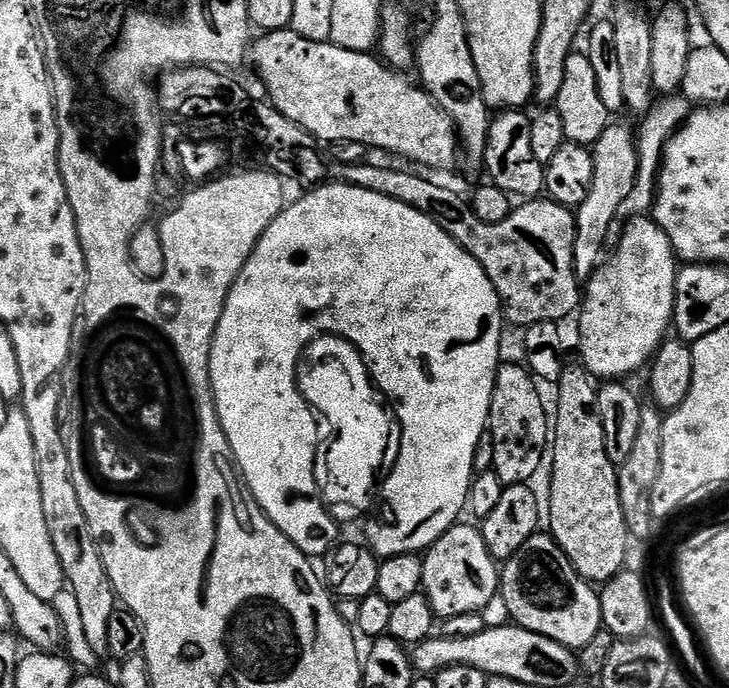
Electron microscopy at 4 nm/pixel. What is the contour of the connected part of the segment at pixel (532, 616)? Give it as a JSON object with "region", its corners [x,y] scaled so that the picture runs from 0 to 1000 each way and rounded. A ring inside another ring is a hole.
{"region":[[[756,778],[730,779],[711,805],[690,815],[686,860],[694,869],[698,897],[712,911],[760,927],[778,942],[801,943],[826,913],[819,856],[796,837]]]}

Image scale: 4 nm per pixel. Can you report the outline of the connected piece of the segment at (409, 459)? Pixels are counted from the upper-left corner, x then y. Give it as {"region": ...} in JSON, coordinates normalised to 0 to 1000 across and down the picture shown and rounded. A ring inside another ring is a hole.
{"region":[[[446,265],[418,278],[422,281],[413,291],[406,291],[402,297],[399,292],[384,314],[370,323],[370,328],[348,358],[337,387],[332,387],[332,398],[326,398],[321,416],[314,422],[313,438],[305,451],[305,462],[299,468],[299,480],[294,485],[288,509],[288,549],[291,576],[296,581],[296,600],[316,642],[316,654],[324,669],[328,690],[357,740],[418,808],[449,810],[464,782],[455,775],[455,756],[450,756],[450,750],[439,744],[439,733],[428,727],[428,645],[433,641],[433,622],[428,622],[428,605],[422,605],[422,593],[417,593],[412,576],[406,576],[406,564],[401,564],[401,528],[406,523],[409,503],[416,503],[422,488],[440,483],[444,477],[458,480],[458,485],[469,485],[473,491],[488,494],[488,500],[499,506],[499,517],[505,517],[505,541],[516,541],[516,552],[521,552],[532,576],[543,581],[543,593],[549,593],[549,605],[554,610],[554,657],[549,657],[549,676],[540,688],[538,741],[527,754],[521,785],[516,785],[510,801],[521,811],[564,802],[576,805],[591,797],[595,788],[601,788],[601,782],[606,782],[606,776],[612,776],[612,770],[617,770],[620,763],[632,754],[631,743],[635,746],[642,731],[642,714],[650,696],[650,657],[656,640],[669,619],[678,555],[689,533],[686,493],[691,488],[691,477],[694,478],[691,449],[686,446],[686,435],[672,404],[667,404],[667,392],[661,392],[654,378],[639,363],[634,363],[634,358],[628,358],[628,352],[623,352],[623,346],[617,346],[617,340],[612,340],[612,334],[606,334],[601,323],[594,323],[591,317],[584,317],[584,311],[568,305],[568,299],[557,299],[557,294],[529,288],[529,282],[513,282],[513,276],[497,276],[484,267],[455,266]]]}

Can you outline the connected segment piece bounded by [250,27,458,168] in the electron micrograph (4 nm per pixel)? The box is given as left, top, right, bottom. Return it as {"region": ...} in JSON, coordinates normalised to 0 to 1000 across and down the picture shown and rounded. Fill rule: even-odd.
{"region":[[[399,39],[364,47],[355,55],[353,64],[350,60],[344,65],[343,87],[351,92],[351,105],[368,132],[366,144],[398,177],[416,185],[424,199],[468,209],[491,206],[505,218],[523,215],[554,233],[567,233],[582,244],[620,244],[626,233],[628,238],[628,205],[620,173],[593,147],[575,121],[564,122],[554,112],[558,109],[528,93],[525,86],[503,76],[466,71],[454,61],[421,58]]]}

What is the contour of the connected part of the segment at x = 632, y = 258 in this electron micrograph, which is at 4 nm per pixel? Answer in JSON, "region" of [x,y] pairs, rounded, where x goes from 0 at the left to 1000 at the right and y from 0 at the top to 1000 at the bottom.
{"region":[[[893,313],[870,314],[855,327],[855,331],[856,339],[850,343],[850,356],[846,358],[845,368],[840,374],[835,371],[807,403],[798,424],[798,440],[793,449],[796,517],[801,522],[797,523],[800,533],[805,535],[813,548],[829,555],[861,549],[856,547],[875,539],[882,529],[885,533],[923,475],[930,374],[922,362],[919,346],[914,346],[914,340],[900,327]]]}

